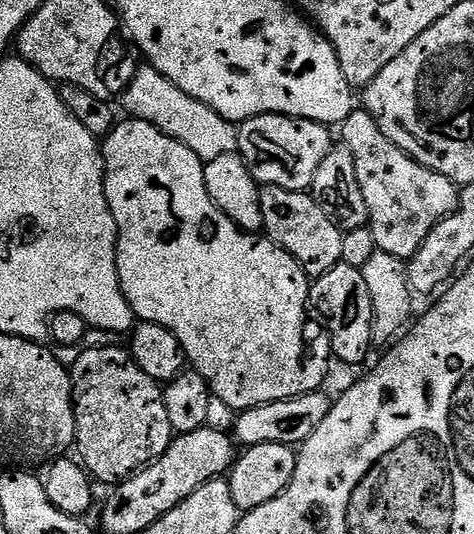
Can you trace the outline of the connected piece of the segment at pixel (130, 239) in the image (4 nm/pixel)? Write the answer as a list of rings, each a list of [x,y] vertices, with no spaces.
[[[124,119],[116,124],[108,132],[102,141],[104,155],[104,186],[106,187],[106,199],[110,203],[110,211],[114,215],[116,224],[116,266],[118,267],[118,279],[126,299],[130,303],[132,312],[141,322],[149,321],[155,325],[166,327],[166,331],[173,333],[182,347],[187,364],[202,379],[206,379],[208,388],[211,389],[213,398],[224,405],[229,405],[235,411],[243,411],[250,407],[258,407],[262,403],[281,401],[291,397],[301,397],[307,393],[317,392],[328,373],[328,365],[320,357],[311,357],[308,354],[308,345],[304,342],[304,324],[310,318],[310,306],[308,303],[308,291],[310,279],[302,271],[302,267],[286,250],[278,247],[267,236],[248,233],[245,229],[239,229],[227,215],[218,208],[210,199],[210,191],[206,191],[206,179],[204,178],[205,162],[190,151],[182,143],[170,139],[158,127],[154,127],[145,121]]]

